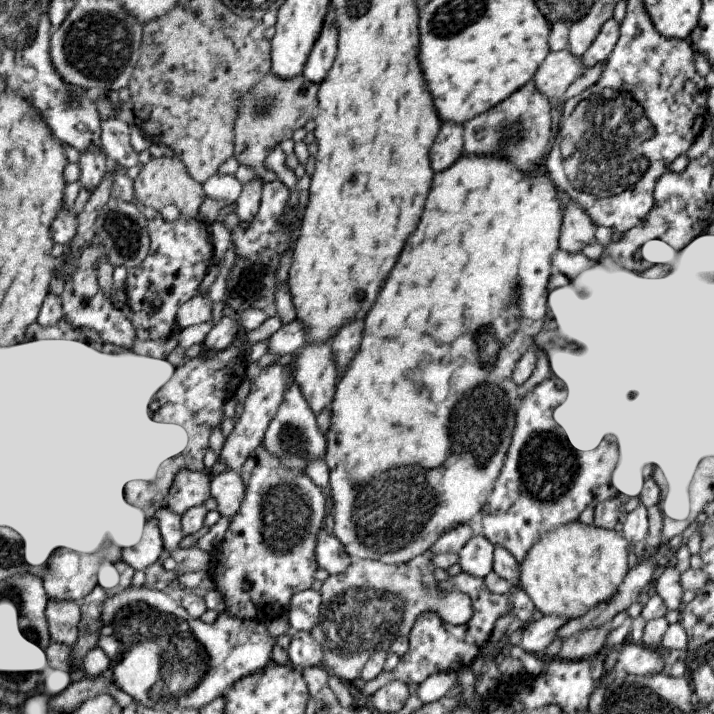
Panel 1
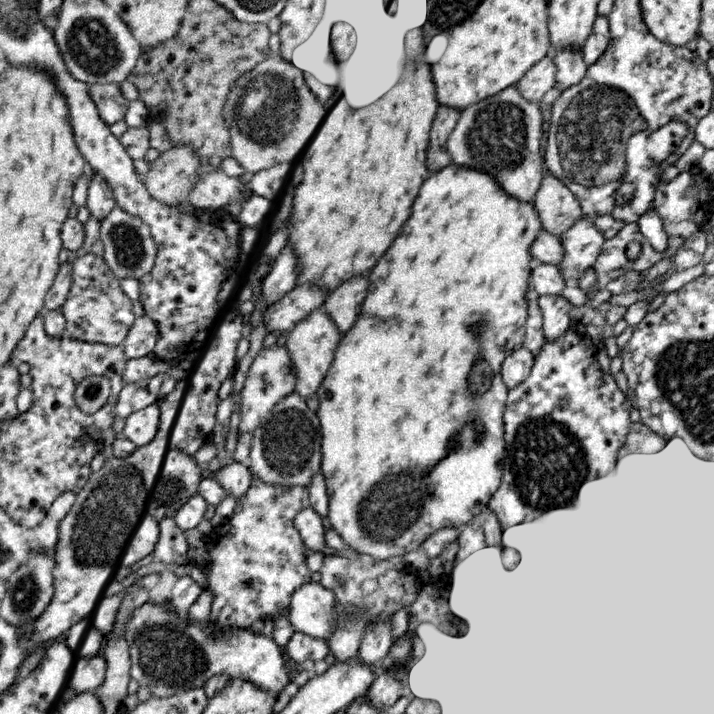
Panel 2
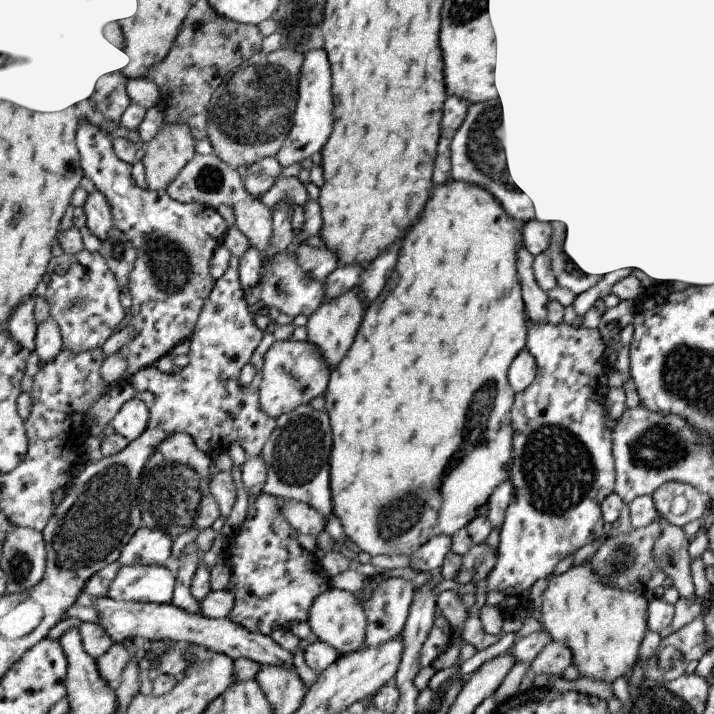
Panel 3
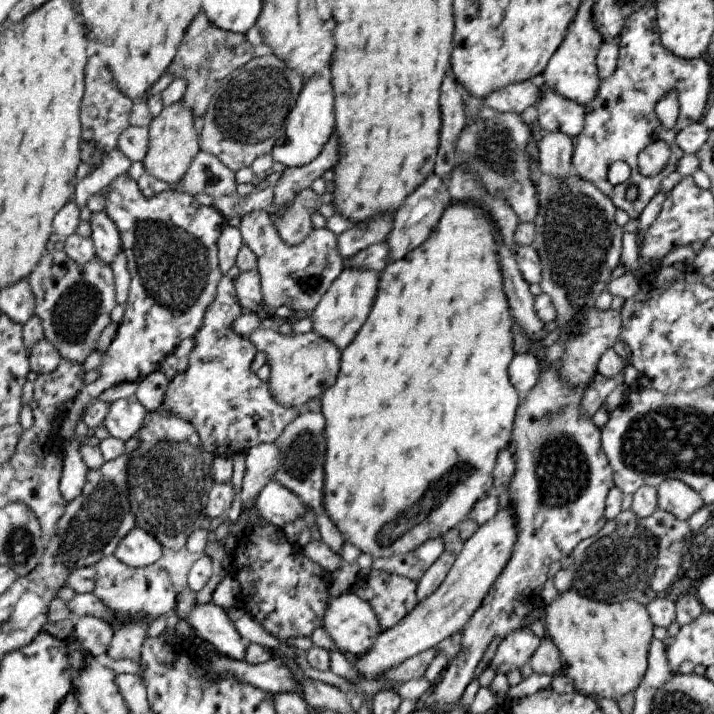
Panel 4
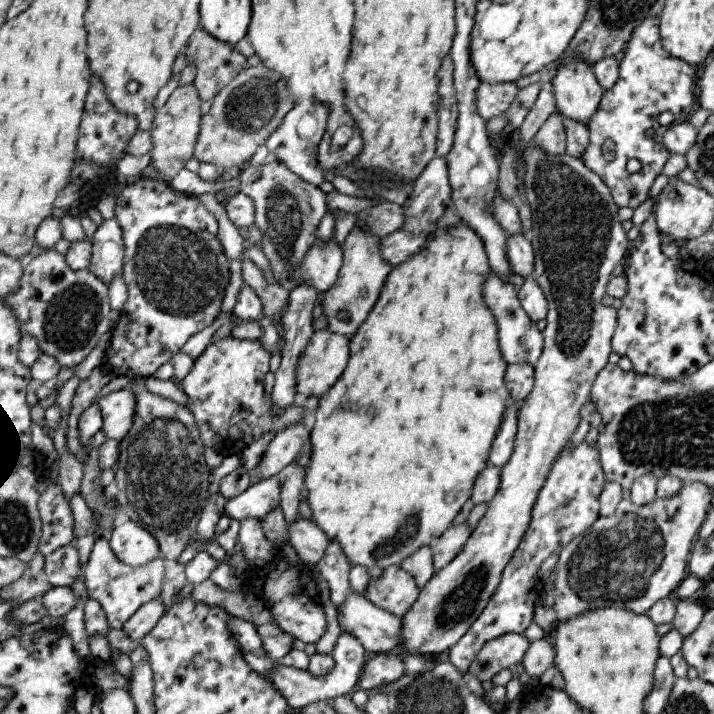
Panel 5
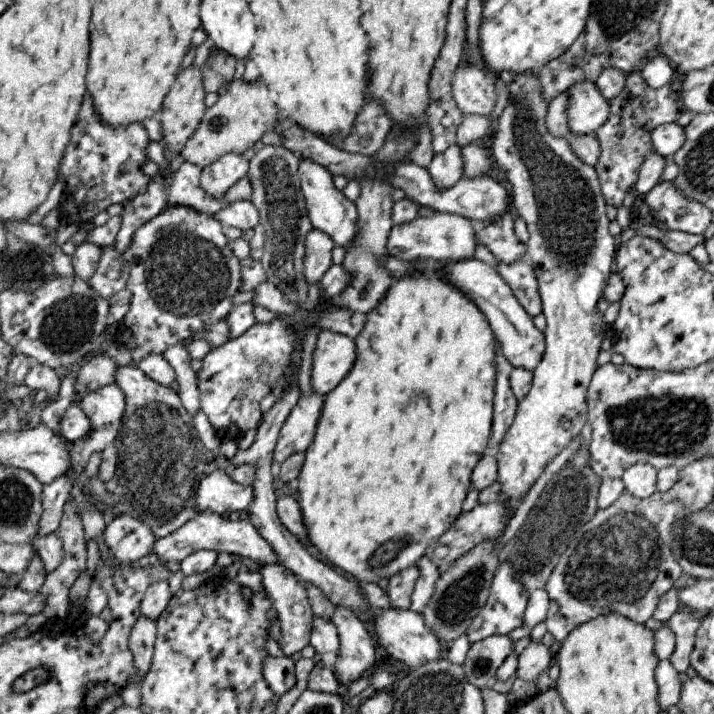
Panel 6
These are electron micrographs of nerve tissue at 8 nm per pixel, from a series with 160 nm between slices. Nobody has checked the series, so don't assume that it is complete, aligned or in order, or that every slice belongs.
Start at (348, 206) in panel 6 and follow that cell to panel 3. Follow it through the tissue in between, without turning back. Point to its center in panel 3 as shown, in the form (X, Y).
(314, 119)

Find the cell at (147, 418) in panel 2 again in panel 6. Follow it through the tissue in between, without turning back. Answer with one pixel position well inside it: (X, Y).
(106, 407)

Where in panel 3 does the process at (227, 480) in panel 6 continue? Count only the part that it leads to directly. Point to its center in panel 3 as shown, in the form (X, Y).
(306, 519)

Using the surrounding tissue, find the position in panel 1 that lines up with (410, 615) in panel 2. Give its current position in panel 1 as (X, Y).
(415, 617)

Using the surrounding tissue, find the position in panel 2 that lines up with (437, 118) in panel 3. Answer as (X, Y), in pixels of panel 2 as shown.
(430, 115)

